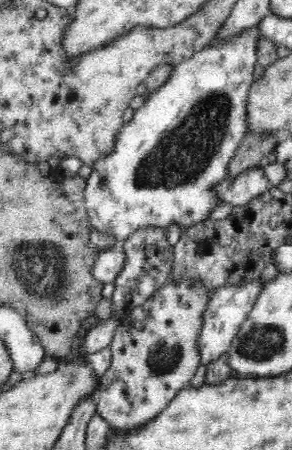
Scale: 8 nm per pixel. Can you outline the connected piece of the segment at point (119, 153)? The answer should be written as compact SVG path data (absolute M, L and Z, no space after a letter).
M255 24L247 26L244 30L231 34L222 40L213 39L209 46L201 48L201 51L195 52L191 57L175 64L168 80L154 92L146 94L143 105L135 111L131 121L122 124L119 133L115 136L111 153L107 153L107 155L95 161L91 174L86 179L84 205L86 206L90 227L109 233L121 244L140 230L163 230L163 232L166 232L171 227L179 227L183 233L188 228L201 225L211 215L211 211L215 211L215 207L219 206L222 201L218 197L218 191L214 189L221 184L223 179L227 179L229 163L235 157L241 141L245 139L249 132L247 99L249 99L249 89L255 81L253 71L255 71L255 65L258 64L257 51L259 51L259 48L257 48L257 43L259 43L259 37L262 37L261 30L259 30L259 25Z

